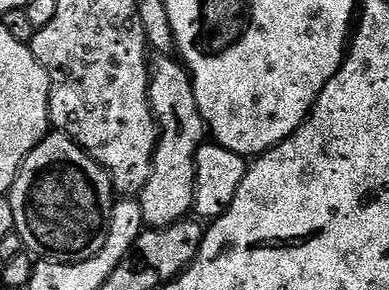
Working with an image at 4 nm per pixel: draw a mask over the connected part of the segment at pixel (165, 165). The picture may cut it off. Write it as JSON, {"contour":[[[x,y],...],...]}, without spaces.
{"contour":[[[179,68],[175,74],[153,75],[150,84],[150,107],[158,122],[160,137],[154,152],[154,167],[140,195],[142,221],[147,227],[159,230],[182,221],[194,209],[194,177],[196,152],[208,138],[206,122],[200,116],[190,75]]]}

